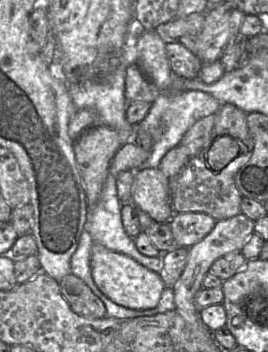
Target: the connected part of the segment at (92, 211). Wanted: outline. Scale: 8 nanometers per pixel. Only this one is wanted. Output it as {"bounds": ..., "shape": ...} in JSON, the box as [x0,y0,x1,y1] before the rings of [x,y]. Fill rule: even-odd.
{"bounds":[84,173,163,273],"shape":[[[109,173],[98,202],[88,208],[84,229],[89,232],[94,243],[125,254],[149,270],[160,273],[163,267],[162,255],[149,257],[141,254],[134,238],[127,235],[122,225],[122,204],[117,194],[116,177]]]}

